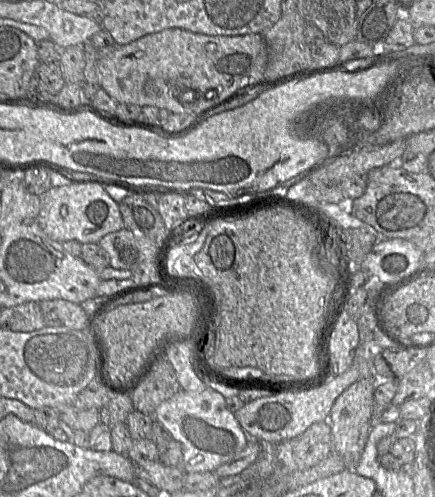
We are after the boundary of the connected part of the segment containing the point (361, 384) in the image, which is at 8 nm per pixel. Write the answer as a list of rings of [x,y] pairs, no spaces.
[[[364,378],[346,389],[335,401],[328,422],[333,436],[333,453],[337,453],[346,463],[346,469],[358,465],[373,427],[373,405],[376,378]]]

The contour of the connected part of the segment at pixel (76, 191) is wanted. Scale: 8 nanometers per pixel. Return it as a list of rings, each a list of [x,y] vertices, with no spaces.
[[[69,182],[69,185],[51,187],[39,197],[41,209],[38,224],[52,240],[75,240],[81,244],[98,243],[105,235],[125,228],[119,204],[102,185]]]

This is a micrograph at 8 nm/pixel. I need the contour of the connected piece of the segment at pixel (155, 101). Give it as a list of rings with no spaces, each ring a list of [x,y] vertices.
[[[168,28],[145,35],[129,44],[116,46],[111,54],[98,60],[98,77],[101,88],[118,104],[155,106],[174,114],[194,115],[264,79],[267,63],[268,48],[261,33],[212,36],[181,28]]]

